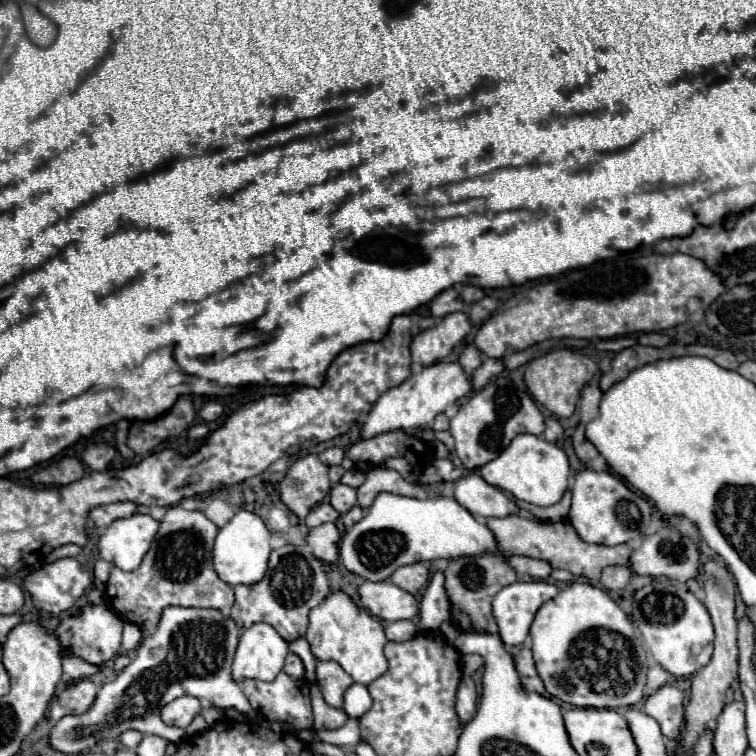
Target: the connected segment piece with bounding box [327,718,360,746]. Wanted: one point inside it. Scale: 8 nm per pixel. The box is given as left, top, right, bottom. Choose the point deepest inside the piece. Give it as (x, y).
(350, 735)

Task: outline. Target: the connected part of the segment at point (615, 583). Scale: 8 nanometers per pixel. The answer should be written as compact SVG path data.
M606 566L602 570L600 584L608 590L622 590L628 584L630 576L632 576L632 572L626 566Z

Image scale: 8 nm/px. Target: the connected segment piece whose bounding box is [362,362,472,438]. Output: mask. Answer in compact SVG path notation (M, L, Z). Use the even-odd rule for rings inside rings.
M458 362L428 366L422 372L410 376L402 386L390 388L386 394L382 394L382 398L378 398L378 402L374 402L366 422L362 424L362 438L374 438L378 434L386 434L398 428L408 430L420 426L424 430L430 430L434 418L442 414L450 404L464 398L470 392L470 388L472 380L464 374Z

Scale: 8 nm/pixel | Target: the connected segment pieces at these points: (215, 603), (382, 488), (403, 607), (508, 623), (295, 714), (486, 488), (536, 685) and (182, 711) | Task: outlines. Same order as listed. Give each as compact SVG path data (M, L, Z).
M170 506L160 530L140 568L124 572L120 568L110 570L108 602L120 614L122 620L134 622L146 632L156 630L166 606L184 608L214 608L230 610L234 604L234 590L222 582L212 566L212 548L218 526L206 518L200 510L184 510L182 506Z
M378 466L366 474L366 482L356 490L358 492L358 506L368 508L372 506L374 498L380 492L390 492L398 496L410 496L410 498L426 498L426 490L420 484L406 482L396 470Z
M364 582L360 588L360 604L374 616L396 622L414 620L418 616L418 602L412 594L394 586L392 582Z
M514 582L502 588L492 602L494 616L498 622L498 634L506 646L518 646L526 640L530 624L538 608L558 594L554 584L536 582Z
M280 672L272 682L262 682L262 680L242 680L240 682L246 698L250 700L250 706L266 716L268 720L276 722L288 722L298 726L300 730L312 728L312 706L310 706L310 696L308 696L308 686L304 686L298 680L292 680L286 672Z
M480 474L456 480L454 498L474 516L510 516L518 512L516 502L500 488L488 484Z
M534 676L534 678L522 678L522 684L524 684L524 688L528 692L538 692L538 694L546 696L546 688L544 688L544 684L542 684L542 680L538 676Z
M180 696L162 708L160 718L168 726L186 728L198 714L200 714L200 700L194 696Z

